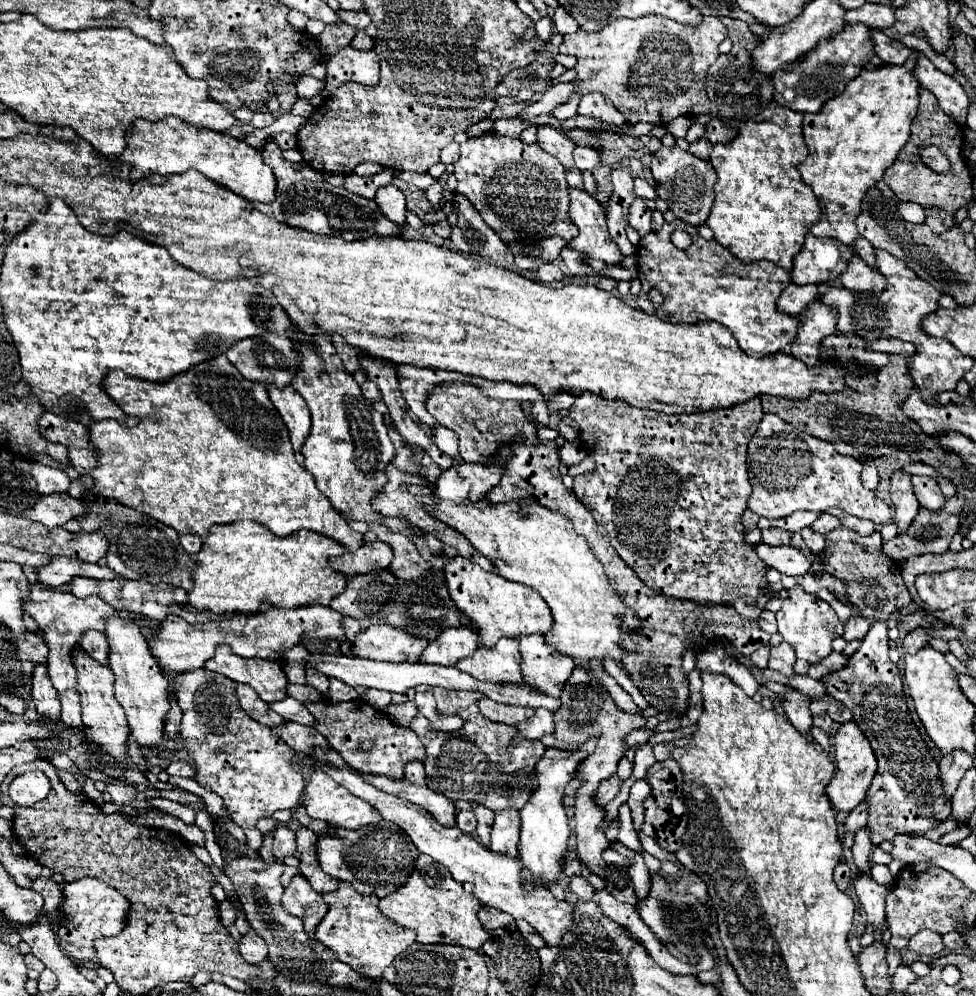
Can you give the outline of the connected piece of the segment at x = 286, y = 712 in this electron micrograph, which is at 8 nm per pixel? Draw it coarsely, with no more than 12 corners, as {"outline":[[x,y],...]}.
{"outline":[[285,698],[271,708],[285,720],[313,726],[313,714],[303,702]]}

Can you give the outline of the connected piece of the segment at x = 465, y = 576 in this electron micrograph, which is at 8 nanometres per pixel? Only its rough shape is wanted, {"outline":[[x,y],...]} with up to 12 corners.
{"outline":[[463,556],[445,564],[479,644],[549,632],[537,592]]}

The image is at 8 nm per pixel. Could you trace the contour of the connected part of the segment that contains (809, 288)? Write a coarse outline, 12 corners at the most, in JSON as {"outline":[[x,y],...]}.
{"outline":[[789,284],[777,300],[787,314],[801,310],[819,298],[813,284]]}

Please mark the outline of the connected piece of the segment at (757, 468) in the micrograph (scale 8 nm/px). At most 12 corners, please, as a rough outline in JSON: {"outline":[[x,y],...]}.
{"outline":[[775,414],[749,442],[763,518],[841,508],[893,518],[861,462]]}

